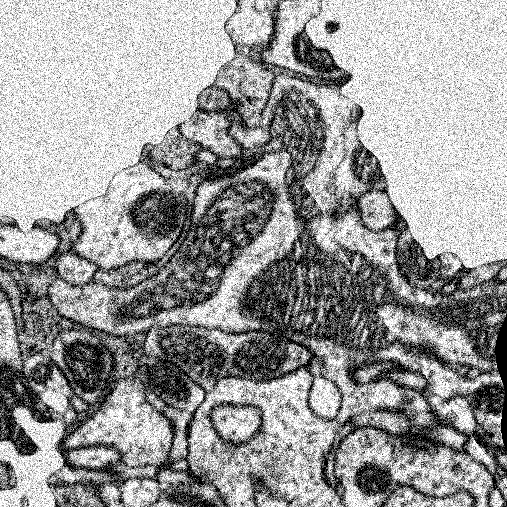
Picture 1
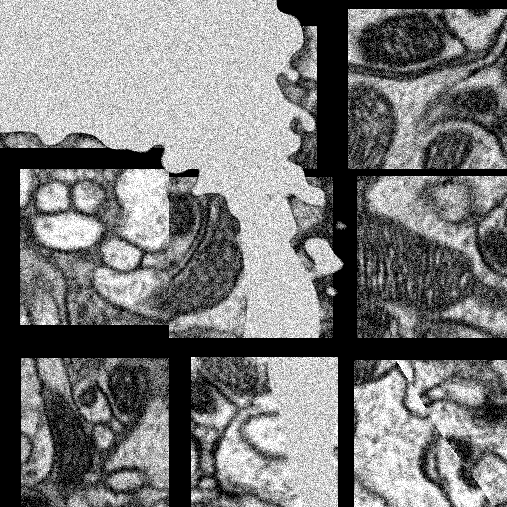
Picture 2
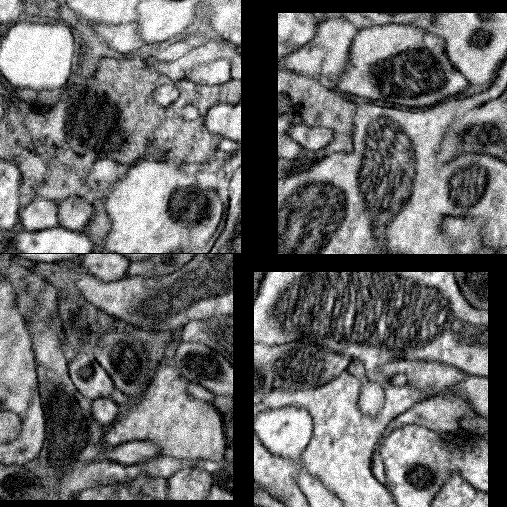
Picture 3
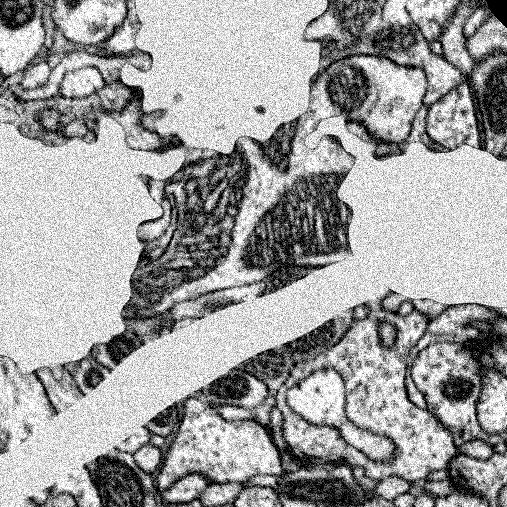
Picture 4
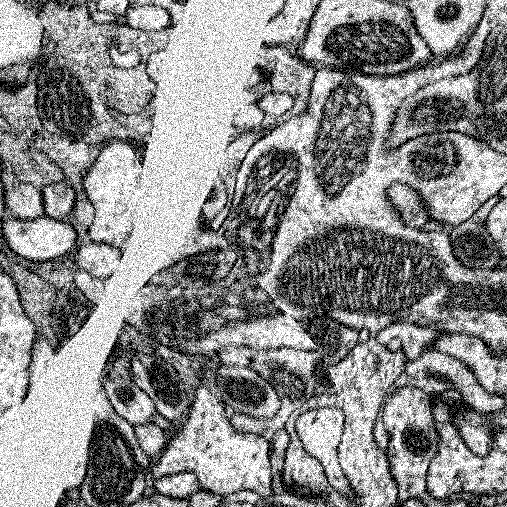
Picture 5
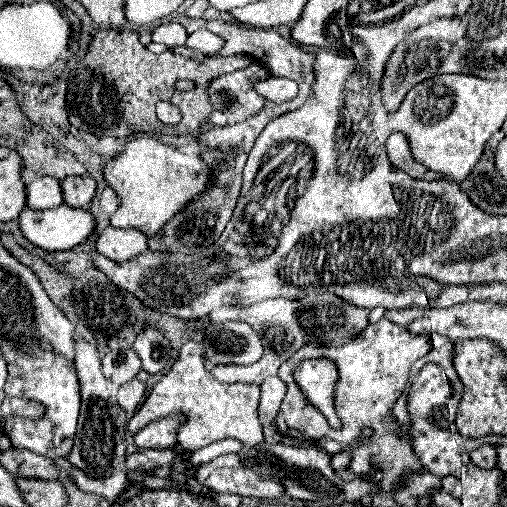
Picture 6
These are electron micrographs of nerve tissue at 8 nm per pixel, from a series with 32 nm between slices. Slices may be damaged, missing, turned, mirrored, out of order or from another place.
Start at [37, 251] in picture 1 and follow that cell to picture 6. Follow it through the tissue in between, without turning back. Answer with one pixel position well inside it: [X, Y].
[60, 229]

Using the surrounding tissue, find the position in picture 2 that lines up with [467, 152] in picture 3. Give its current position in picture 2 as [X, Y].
[452, 120]

